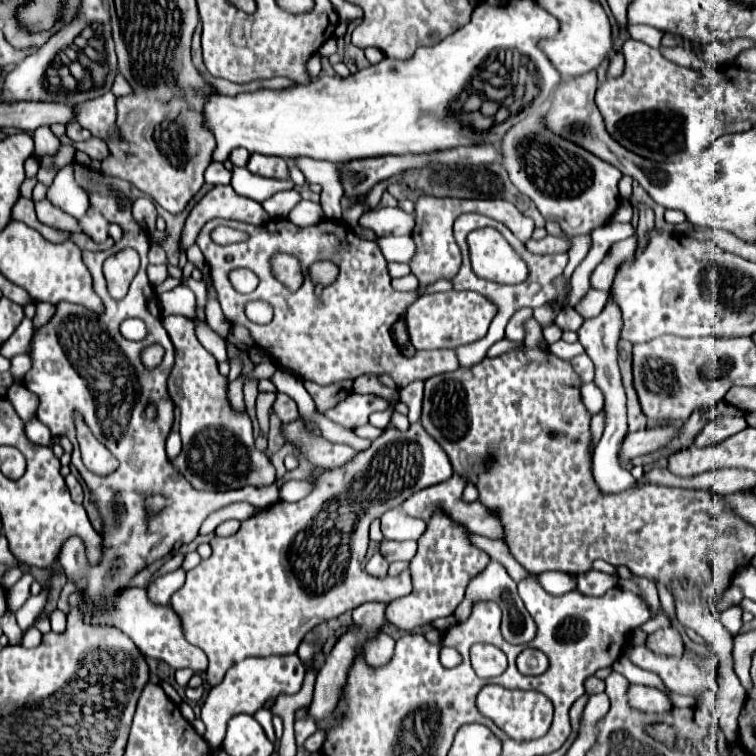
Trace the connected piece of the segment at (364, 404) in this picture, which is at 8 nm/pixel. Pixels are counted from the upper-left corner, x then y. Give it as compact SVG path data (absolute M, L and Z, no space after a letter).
M348 394L342 402L326 410L326 418L342 424L344 428L358 428L368 424L368 416L378 410L386 410L388 402L376 396L362 396L362 394Z

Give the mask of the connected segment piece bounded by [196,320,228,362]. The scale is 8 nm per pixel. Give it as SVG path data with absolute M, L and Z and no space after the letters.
M196 320L196 336L200 344L218 360L218 362L228 362L228 352L226 352L226 342L220 338L214 330L210 330L204 322Z

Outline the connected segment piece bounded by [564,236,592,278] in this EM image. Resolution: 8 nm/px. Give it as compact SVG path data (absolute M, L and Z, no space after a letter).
M574 236L574 238L570 238L570 250L568 250L570 262L568 262L566 270L564 270L564 276L568 276L568 278L572 276L576 266L586 258L590 246L592 246L590 236Z

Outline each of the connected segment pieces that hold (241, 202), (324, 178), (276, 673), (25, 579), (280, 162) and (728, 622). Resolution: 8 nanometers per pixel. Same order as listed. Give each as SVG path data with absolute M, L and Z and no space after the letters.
M230 184L214 186L190 212L186 218L186 226L182 232L182 244L192 246L208 220L226 218L226 220L240 220L246 224L260 226L270 220L261 204L238 196Z
M298 158L296 166L302 170L306 180L310 184L320 184L322 186L322 198L320 204L324 208L324 214L330 220L340 220L342 218L341 199L344 196L344 186L340 178L340 166L322 162L322 160L310 160L310 158Z
M292 654L292 656L266 656L266 658L246 658L238 664L234 664L224 680L210 688L204 706L202 706L202 722L206 726L204 740L212 750L216 750L222 744L222 736L226 732L226 724L236 714L256 714L268 700L276 700L280 694L296 694L302 688L304 682L304 662Z
M31 573L23 574L20 580L7 592L7 606L12 612L20 609L30 597L30 586L34 581Z
M252 154L248 160L248 170L258 176L266 178L288 178L288 166L284 158L266 156L266 154Z
M732 606L732 608L728 608L728 610L724 610L722 614L720 614L720 622L724 624L724 628L730 632L730 634L738 634L743 626L742 621L743 611L738 606Z

